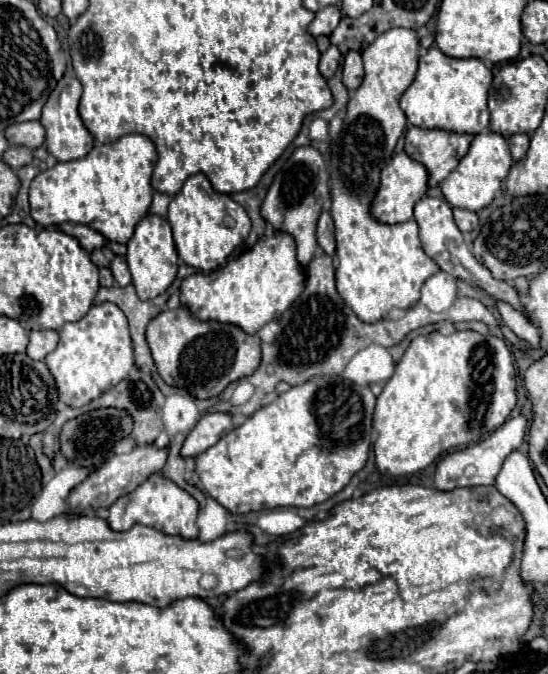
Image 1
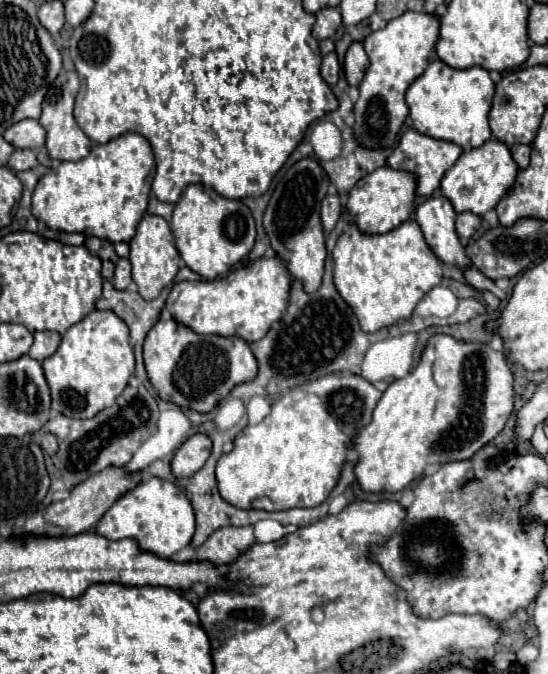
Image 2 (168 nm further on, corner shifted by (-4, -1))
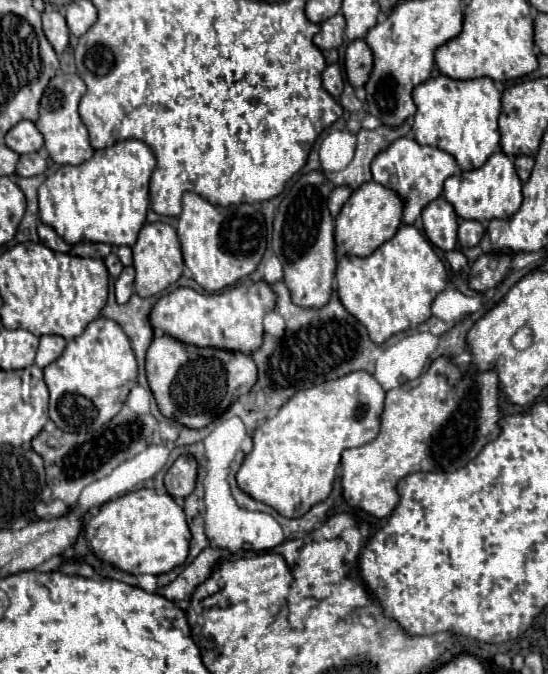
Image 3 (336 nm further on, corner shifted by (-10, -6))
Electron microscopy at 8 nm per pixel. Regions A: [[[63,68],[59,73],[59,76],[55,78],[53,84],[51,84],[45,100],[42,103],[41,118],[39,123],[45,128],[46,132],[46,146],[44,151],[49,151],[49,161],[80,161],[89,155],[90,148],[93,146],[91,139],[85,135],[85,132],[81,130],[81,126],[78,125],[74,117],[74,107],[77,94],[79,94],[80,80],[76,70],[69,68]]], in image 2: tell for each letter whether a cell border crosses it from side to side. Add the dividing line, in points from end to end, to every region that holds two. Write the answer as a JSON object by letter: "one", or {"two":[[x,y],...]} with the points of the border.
{"A":"one"}

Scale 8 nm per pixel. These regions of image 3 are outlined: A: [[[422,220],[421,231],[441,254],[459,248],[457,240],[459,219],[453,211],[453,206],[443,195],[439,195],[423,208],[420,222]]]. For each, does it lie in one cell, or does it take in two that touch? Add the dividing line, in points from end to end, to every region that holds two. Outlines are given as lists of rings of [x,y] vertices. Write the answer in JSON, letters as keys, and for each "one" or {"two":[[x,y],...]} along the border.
{"A":"one"}

